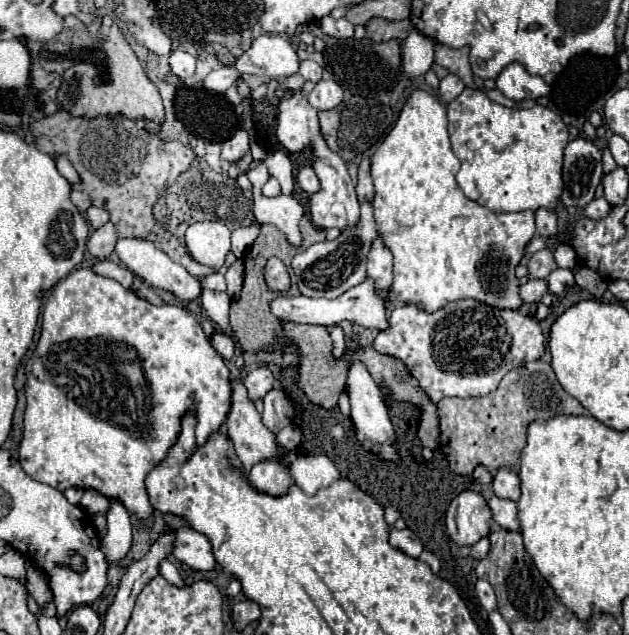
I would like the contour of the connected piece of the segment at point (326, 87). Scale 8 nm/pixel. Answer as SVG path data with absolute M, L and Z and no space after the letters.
M321 80L309 94L309 104L315 110L331 110L343 100L343 90L335 80Z

